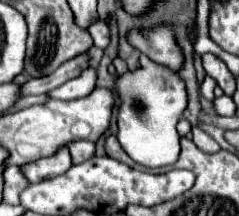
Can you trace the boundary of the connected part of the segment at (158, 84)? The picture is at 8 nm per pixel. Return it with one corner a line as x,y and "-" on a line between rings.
144,54
140,55
140,66
120,74
114,82
114,92
120,98
118,108
118,142
124,152
138,164
148,168
172,166
180,156
180,136
176,130
188,106
186,84
180,74
168,66
152,62

